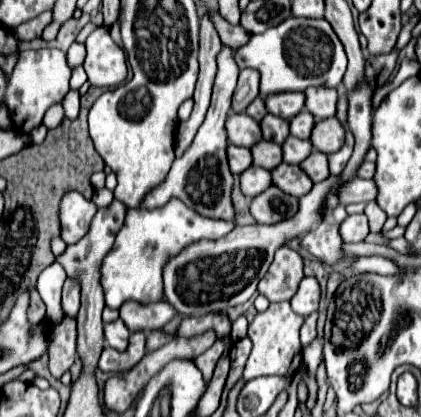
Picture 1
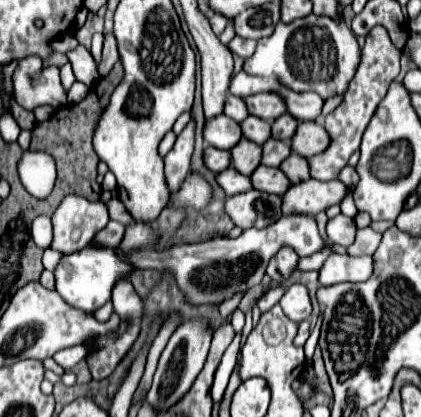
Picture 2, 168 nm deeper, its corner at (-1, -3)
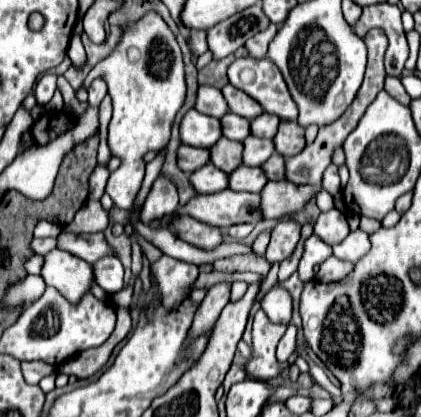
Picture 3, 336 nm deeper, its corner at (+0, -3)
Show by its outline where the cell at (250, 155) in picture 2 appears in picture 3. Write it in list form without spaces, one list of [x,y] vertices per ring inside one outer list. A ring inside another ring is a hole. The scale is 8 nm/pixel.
[[[220,138],[208,150],[210,150],[210,164],[214,164],[218,170],[232,172],[232,168],[240,166],[240,152],[242,152],[242,144],[240,142],[232,142],[228,138]]]

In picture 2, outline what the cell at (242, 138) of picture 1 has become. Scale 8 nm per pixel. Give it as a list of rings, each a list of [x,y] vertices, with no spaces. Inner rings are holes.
[[[225,114],[213,118],[209,124],[205,124],[205,130],[203,130],[203,140],[209,146],[221,148],[221,150],[231,150],[233,146],[239,144],[241,138],[243,138],[241,126]]]

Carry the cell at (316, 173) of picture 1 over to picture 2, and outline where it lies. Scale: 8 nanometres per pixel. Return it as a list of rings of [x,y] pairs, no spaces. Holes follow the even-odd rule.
[[[295,152],[279,168],[289,176],[291,184],[299,184],[299,182],[305,182],[305,180],[311,178],[311,174],[309,174],[309,160],[299,156],[299,154],[295,154]]]

